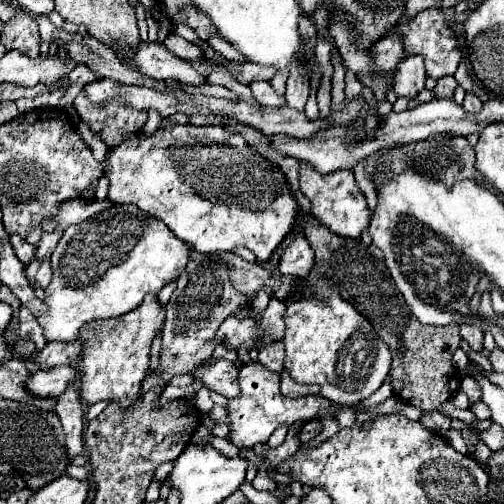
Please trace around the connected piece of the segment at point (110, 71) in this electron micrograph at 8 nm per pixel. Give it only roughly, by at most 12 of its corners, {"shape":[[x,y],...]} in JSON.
{"shape":[[32,15],[42,41],[66,49],[72,59],[102,77],[161,92],[157,81],[122,65],[90,35],[56,29],[46,15]]}

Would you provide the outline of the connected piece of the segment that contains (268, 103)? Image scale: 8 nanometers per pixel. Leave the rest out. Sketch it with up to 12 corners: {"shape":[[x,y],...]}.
{"shape":[[254,81],[250,89],[262,107],[282,107],[284,97],[276,95],[268,81]]}

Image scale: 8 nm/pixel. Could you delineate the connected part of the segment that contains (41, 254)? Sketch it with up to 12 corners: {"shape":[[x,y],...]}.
{"shape":[[42,233],[36,259],[50,259],[62,233]]}

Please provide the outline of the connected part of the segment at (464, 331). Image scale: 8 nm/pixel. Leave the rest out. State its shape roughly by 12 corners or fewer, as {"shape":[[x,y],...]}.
{"shape":[[462,325],[460,335],[474,351],[482,351],[484,333],[476,325]]}

